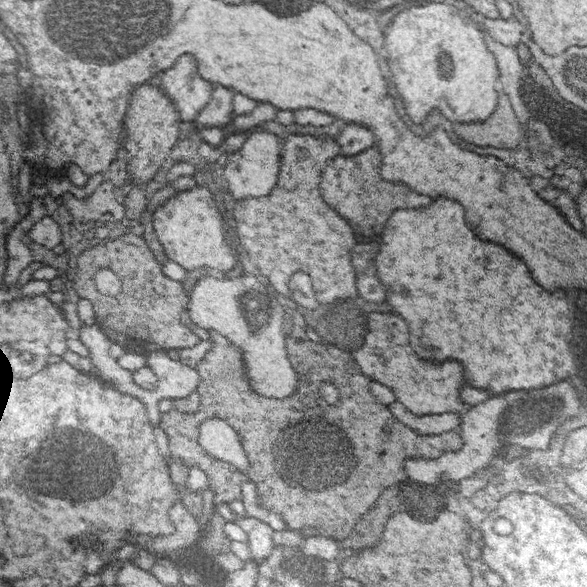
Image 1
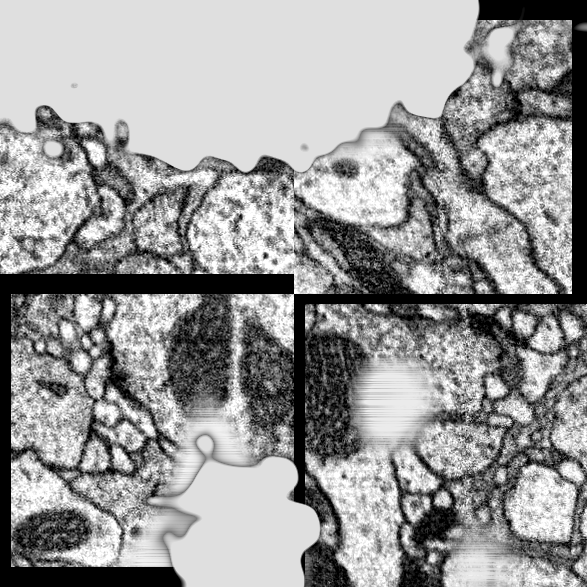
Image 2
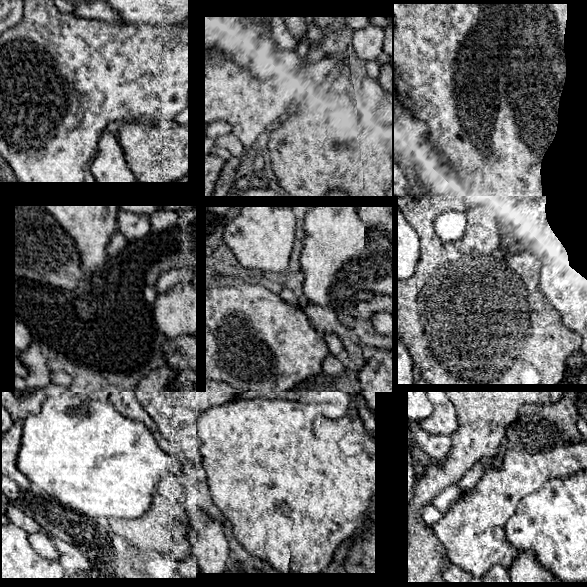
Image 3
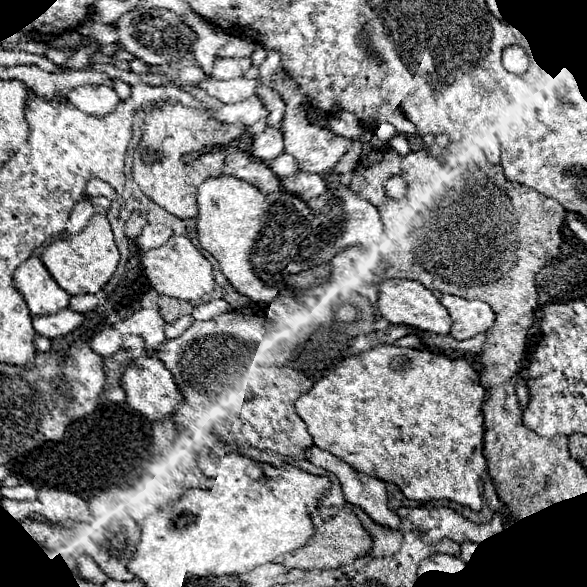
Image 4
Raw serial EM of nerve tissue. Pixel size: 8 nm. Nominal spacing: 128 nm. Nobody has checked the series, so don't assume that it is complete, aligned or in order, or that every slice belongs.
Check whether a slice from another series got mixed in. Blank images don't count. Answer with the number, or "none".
none

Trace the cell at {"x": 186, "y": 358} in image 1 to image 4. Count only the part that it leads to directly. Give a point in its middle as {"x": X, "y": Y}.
{"x": 312, "y": 186}

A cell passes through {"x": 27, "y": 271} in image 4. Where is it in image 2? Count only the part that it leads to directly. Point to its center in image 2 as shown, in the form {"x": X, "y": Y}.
{"x": 415, "y": 477}

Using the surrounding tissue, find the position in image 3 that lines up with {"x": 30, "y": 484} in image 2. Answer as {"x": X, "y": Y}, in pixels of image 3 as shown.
{"x": 331, "y": 242}

